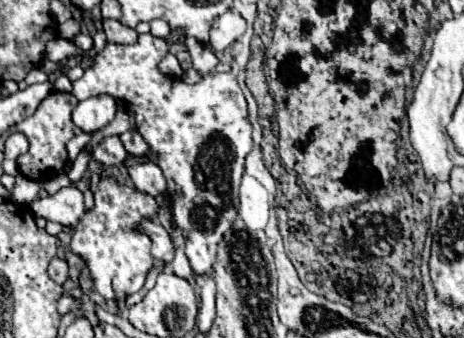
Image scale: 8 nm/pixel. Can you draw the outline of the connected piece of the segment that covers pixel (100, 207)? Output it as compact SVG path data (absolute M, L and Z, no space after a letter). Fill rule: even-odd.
M100 179L94 193L94 207L74 227L72 251L80 255L92 275L96 291L106 299L126 299L142 289L148 271L152 269L150 237L132 229L142 219L156 219L156 201L138 189L124 187L114 179Z

